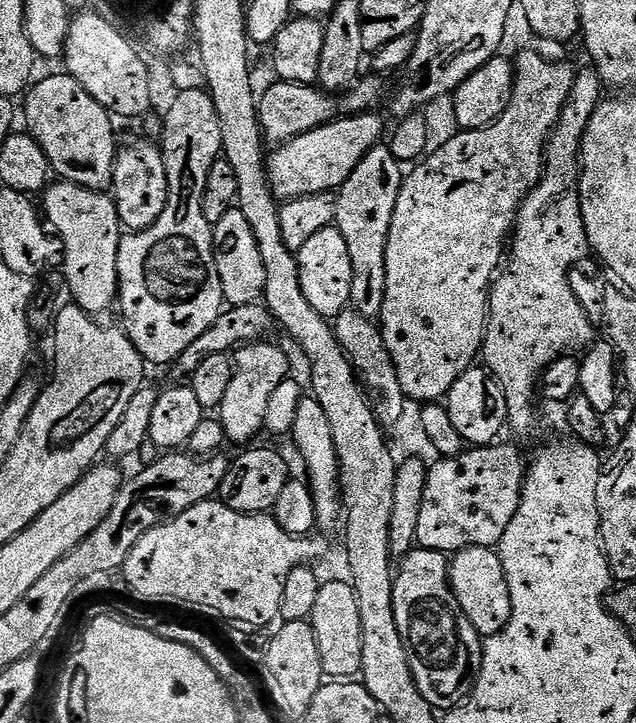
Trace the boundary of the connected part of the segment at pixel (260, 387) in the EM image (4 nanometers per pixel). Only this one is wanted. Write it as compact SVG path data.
M253 342L235 349L230 386L226 386L226 394L218 409L218 419L227 439L236 444L247 445L252 442L247 440L252 440L264 432L266 406L274 394L274 389L290 376L287 354L276 344L260 343Z

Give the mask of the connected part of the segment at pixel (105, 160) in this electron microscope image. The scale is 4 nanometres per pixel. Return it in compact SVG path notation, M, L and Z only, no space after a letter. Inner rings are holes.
M48 76L45 80L37 79L27 89L22 100L22 120L28 123L27 135L33 136L42 146L46 154L51 171L56 172L61 181L77 184L95 192L108 192L112 187L112 175L116 165L116 132L112 129L113 117L107 112L93 96L86 94L86 90L72 76Z

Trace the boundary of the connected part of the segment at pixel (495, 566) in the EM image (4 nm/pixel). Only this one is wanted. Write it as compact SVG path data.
M464 548L451 557L448 581L454 594L472 625L487 638L498 634L512 617L510 586L506 582L506 570L500 561L499 551L491 548Z

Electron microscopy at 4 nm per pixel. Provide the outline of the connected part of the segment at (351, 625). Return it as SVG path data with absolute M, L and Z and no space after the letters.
M349 581L321 583L318 599L310 617L314 638L318 638L318 654L322 654L325 677L344 682L360 676L362 666L362 621L358 594Z

